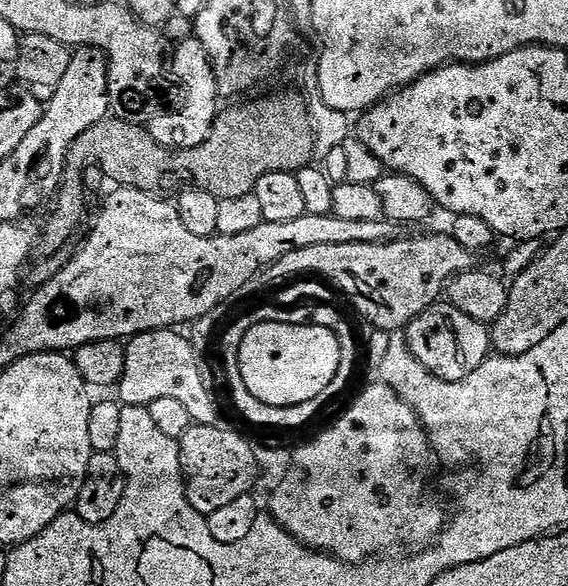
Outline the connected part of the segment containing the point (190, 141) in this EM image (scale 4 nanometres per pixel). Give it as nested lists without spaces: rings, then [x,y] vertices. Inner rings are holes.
[[[188,36],[184,42],[176,44],[175,50],[173,46],[173,53],[169,58],[169,70],[170,73],[171,70],[175,73],[176,80],[183,85],[187,99],[184,100],[183,107],[173,111],[172,114],[166,114],[166,112],[154,114],[151,121],[146,123],[145,129],[151,133],[153,140],[157,140],[157,144],[167,146],[171,150],[197,148],[197,144],[205,144],[215,123],[215,115],[221,109],[221,103],[219,103],[221,95],[211,67],[211,57],[209,52],[205,52],[198,38]]]

